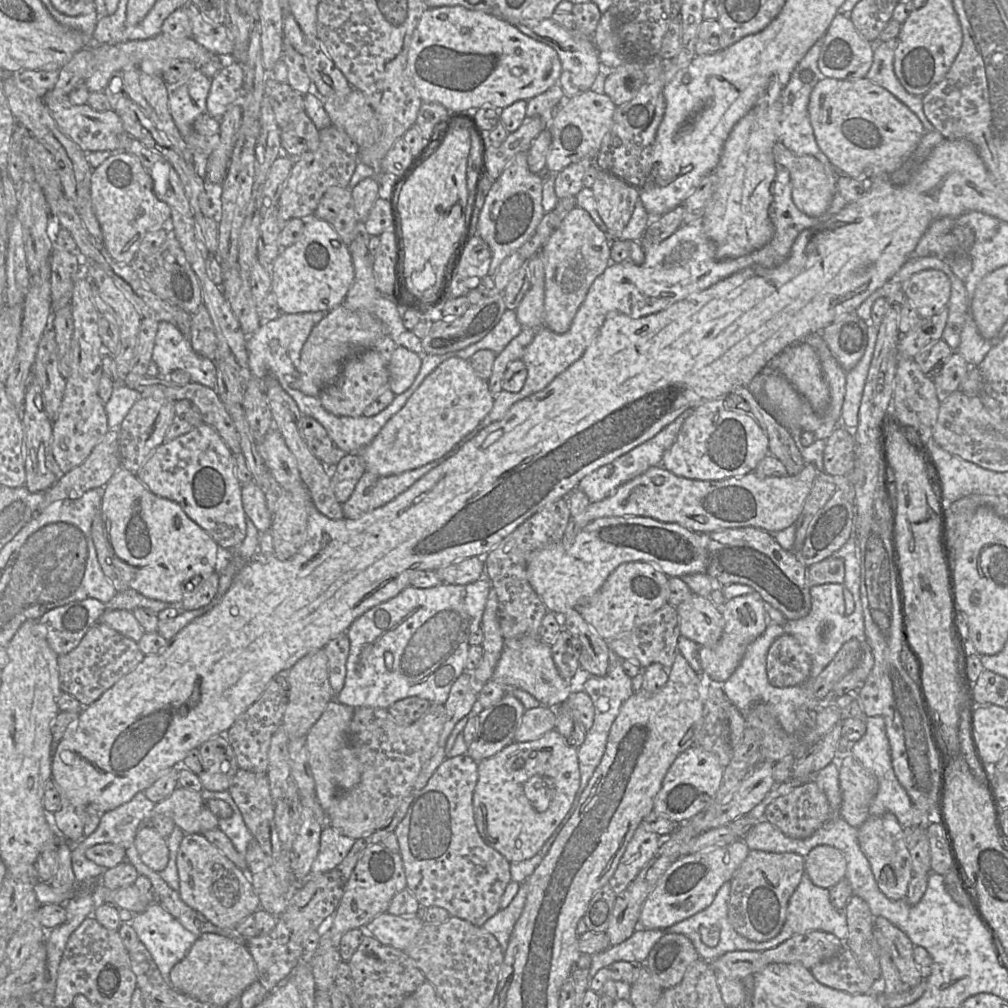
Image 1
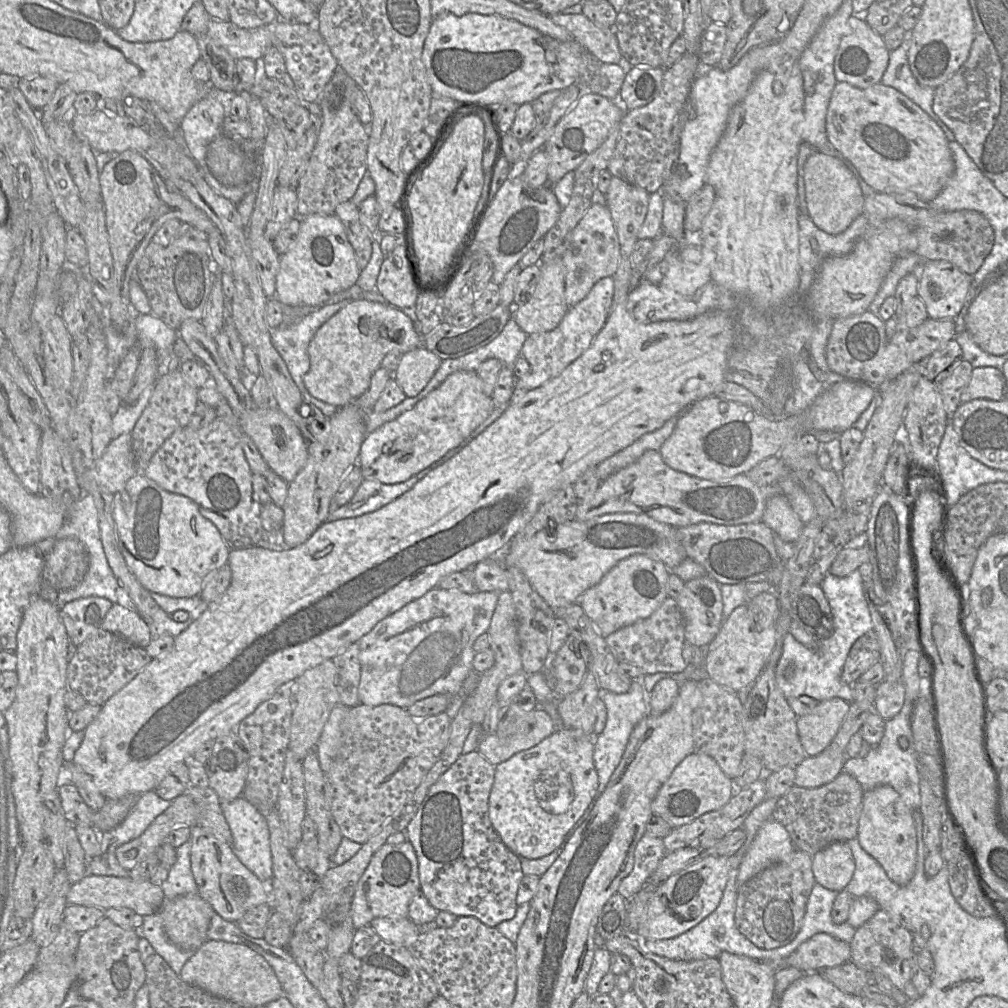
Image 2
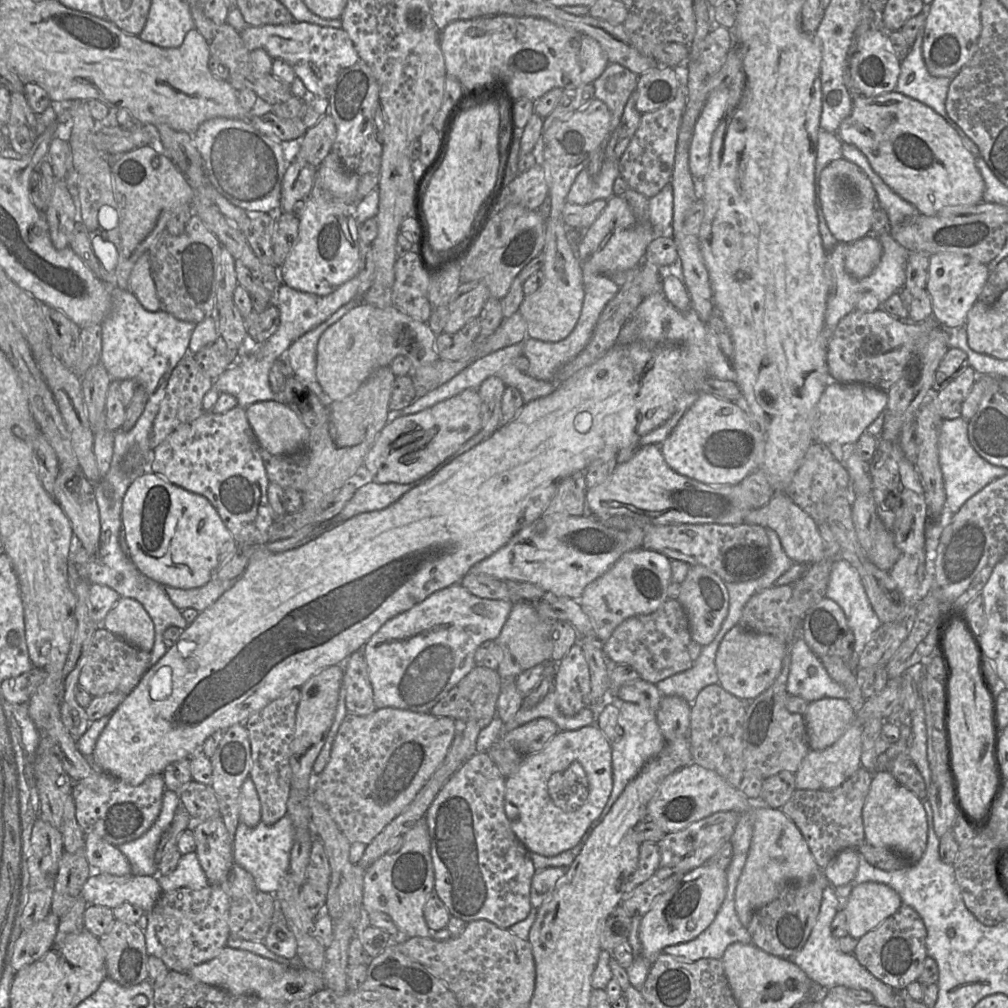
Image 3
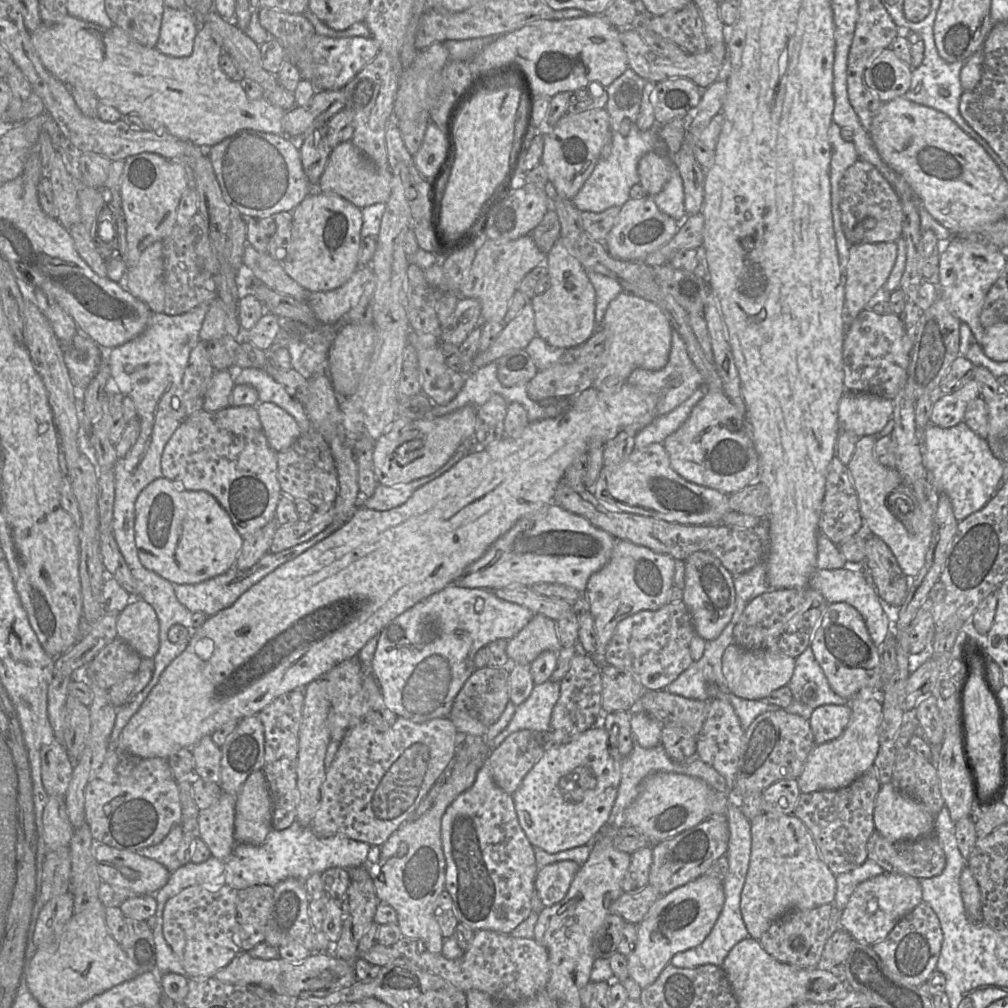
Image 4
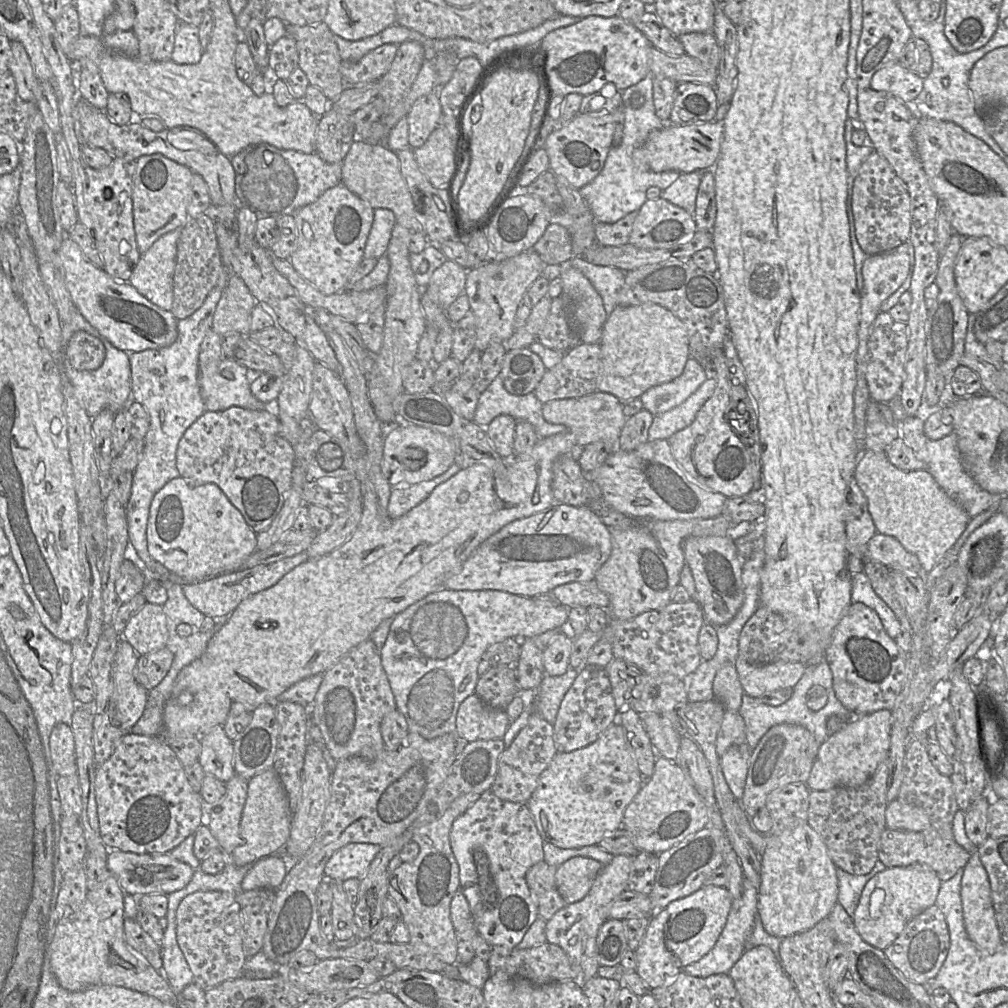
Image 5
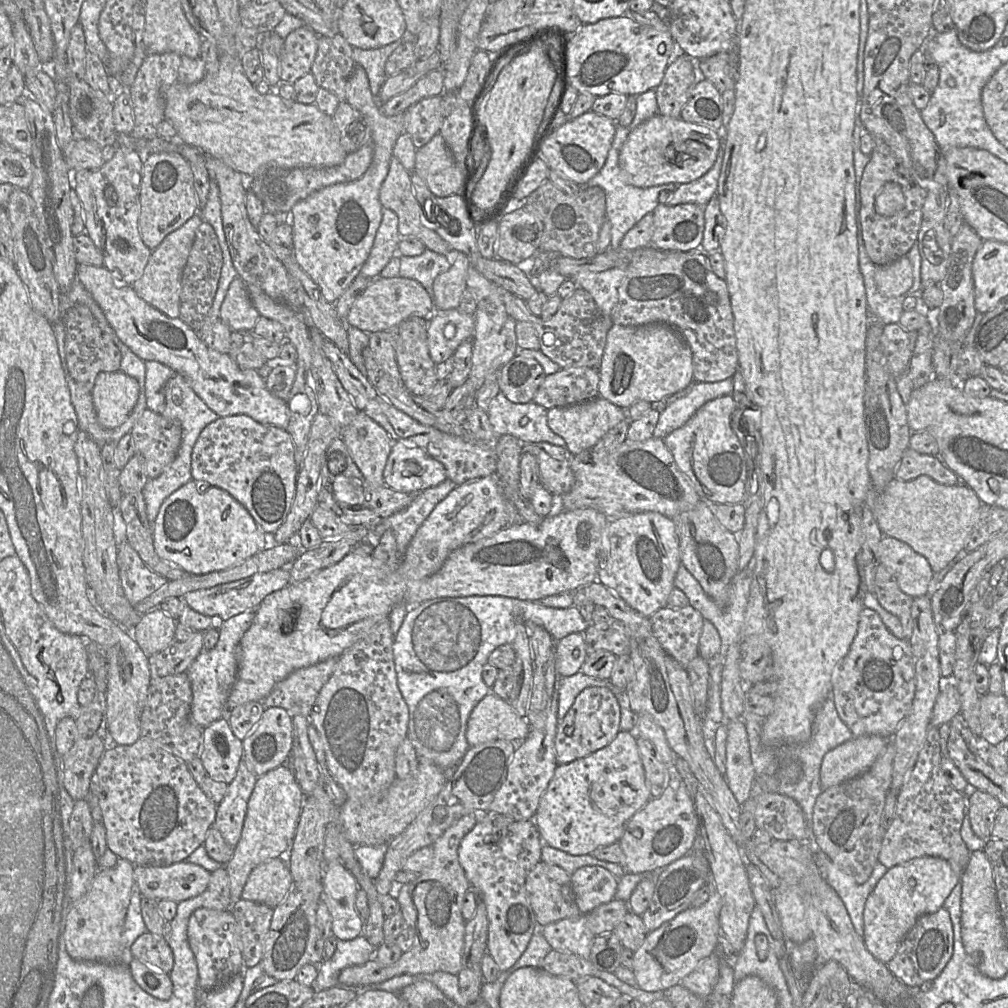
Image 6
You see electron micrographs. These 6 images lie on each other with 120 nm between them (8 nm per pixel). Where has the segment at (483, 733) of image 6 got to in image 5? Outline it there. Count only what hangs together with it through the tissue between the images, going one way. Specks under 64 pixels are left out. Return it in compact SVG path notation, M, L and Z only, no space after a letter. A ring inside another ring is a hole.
M473 694L458 709L456 735L467 742L502 739L510 724L505 710L489 707Z

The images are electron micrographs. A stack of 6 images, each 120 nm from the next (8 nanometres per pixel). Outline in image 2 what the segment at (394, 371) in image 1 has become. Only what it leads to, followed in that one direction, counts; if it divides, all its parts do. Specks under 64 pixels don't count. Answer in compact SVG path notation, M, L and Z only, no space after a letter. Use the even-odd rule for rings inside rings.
M419 346L401 355L392 377L407 397L415 397L431 380L441 361L427 348Z

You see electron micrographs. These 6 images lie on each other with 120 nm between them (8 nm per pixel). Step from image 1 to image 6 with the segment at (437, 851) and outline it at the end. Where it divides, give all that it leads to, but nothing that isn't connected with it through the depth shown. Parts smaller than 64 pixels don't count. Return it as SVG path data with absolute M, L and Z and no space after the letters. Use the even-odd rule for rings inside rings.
M485 811L478 815L475 826L465 835L459 845L459 862L471 889L477 894L477 902L479 898L486 905L487 951L497 964L499 972L510 969L516 963L536 931L537 921L525 888L525 880L529 871L541 861L543 844L533 820L517 821L502 814Z

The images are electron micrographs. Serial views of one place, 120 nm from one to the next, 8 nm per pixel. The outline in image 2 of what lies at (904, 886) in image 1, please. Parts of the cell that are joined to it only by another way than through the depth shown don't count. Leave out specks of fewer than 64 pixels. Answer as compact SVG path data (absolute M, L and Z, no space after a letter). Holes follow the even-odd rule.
M888 785L865 791L858 823L861 847L885 870L895 884L903 886L913 878L917 861L917 836L913 811Z

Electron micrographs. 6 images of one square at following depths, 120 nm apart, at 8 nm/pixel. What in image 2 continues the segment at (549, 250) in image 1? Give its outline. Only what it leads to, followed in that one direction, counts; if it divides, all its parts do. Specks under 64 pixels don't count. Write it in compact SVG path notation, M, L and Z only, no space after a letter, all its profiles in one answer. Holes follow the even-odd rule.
M592 204L571 233L562 254L565 270L565 300L569 308L583 300L602 278L614 276L620 259L620 244L611 212L606 205Z

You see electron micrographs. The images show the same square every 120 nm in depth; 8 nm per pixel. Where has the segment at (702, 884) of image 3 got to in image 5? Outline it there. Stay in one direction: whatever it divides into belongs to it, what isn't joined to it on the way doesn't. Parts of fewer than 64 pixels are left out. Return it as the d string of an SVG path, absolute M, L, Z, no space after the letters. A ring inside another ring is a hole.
M702 886L691 895L672 901L650 918L646 933L635 951L636 972L650 990L667 984L684 972L684 967L699 961L714 947L727 922L732 900L726 887Z

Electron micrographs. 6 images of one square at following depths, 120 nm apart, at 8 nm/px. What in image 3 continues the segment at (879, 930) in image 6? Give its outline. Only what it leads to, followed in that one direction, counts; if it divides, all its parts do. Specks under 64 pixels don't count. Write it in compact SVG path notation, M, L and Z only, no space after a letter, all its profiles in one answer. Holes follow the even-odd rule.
M865 882L858 885L842 904L849 935L859 939L902 905L899 894L885 884Z

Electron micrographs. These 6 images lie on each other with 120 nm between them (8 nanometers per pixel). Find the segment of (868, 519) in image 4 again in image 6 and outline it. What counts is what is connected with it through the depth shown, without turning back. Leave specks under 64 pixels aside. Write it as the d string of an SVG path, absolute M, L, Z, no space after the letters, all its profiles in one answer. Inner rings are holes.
M926 475L909 481L892 479L882 493L875 496L871 511L883 535L894 537L908 544L915 552L924 556L933 571L941 571L963 548L979 518L982 502L975 492L963 483L943 485Z

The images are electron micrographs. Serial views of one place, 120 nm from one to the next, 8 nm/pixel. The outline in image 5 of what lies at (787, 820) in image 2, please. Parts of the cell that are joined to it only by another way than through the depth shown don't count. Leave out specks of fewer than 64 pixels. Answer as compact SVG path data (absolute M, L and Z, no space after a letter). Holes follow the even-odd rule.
M887 758L863 785L856 788L833 788L810 791L807 823L821 836L837 868L852 875L865 875L878 861L878 844L886 828Z

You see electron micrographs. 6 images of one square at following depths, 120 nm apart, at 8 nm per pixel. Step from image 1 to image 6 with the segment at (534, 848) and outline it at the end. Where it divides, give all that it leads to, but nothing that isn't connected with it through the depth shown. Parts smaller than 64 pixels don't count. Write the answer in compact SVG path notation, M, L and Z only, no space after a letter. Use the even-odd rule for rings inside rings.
M620 730L607 746L568 764L557 765L542 794L534 824L544 844L571 855L585 855L620 841L627 821L651 798L634 732Z

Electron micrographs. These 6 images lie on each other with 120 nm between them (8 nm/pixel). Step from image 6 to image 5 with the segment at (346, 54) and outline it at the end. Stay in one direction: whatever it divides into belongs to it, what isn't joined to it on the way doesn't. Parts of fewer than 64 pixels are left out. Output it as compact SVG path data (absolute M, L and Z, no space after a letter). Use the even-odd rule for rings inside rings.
M323 22L305 26L285 24L287 35L296 41L299 54L298 68L306 74L311 85L321 89L328 100L335 101L343 91L343 80L340 72L342 58L335 43L334 34Z

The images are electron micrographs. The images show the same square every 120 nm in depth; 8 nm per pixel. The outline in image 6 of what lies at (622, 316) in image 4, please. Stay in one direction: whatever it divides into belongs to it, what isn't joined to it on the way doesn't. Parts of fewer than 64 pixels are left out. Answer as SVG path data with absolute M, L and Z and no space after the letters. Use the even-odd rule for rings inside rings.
M665 323L639 327L613 324L609 329L602 361L599 367L598 395L616 406L627 410L634 402L644 400L654 407L662 407L664 400L694 381L692 353L680 333Z

